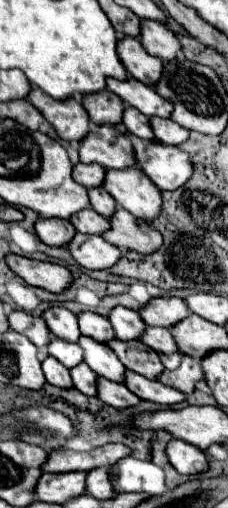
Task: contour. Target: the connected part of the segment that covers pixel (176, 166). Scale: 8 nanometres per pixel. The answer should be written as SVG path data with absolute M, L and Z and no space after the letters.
M114 126L116 130L122 130L128 140L132 140L134 152L136 152L136 166L160 188L160 190L176 190L192 176L192 162L186 152L182 152L176 146L160 144L156 140L140 140L138 136L132 136L120 126Z

